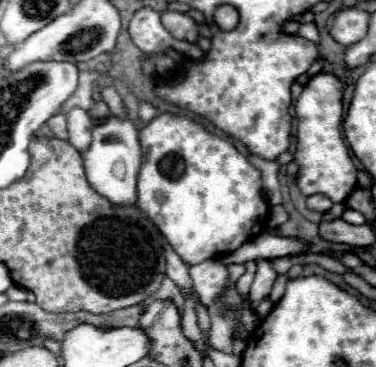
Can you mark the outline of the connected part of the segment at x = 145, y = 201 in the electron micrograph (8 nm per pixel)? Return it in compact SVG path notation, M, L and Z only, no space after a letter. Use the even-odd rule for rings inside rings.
M161 113L153 117L139 131L139 139L143 149L143 163L137 179L137 207L157 225L157 229L169 241L173 251L187 265L197 265L205 259L215 259L219 255L225 257L233 249L237 249L237 245L241 245L259 231L261 221L269 211L267 201L261 197L263 195L261 171L255 169L247 161L247 157L235 149L235 145L229 139L209 133L195 119L177 113ZM169 153L177 153L185 161L185 173L179 179L169 179L159 173L159 161Z

